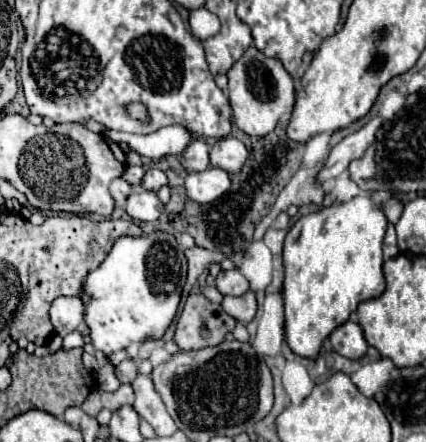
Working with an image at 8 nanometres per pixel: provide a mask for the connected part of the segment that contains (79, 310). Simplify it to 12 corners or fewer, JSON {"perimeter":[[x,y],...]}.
{"perimeter":[[57,297],[51,303],[49,351],[59,351],[69,331],[83,323],[79,297]]}

